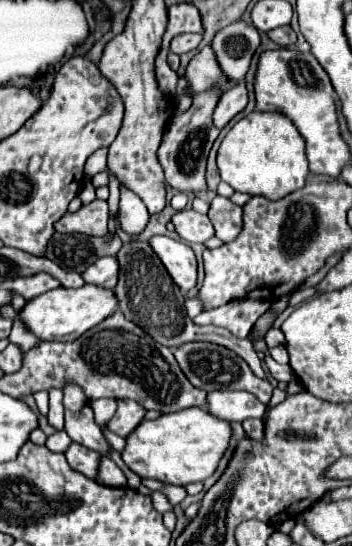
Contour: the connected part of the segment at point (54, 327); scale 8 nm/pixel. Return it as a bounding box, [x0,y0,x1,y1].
[17,286,117,340]

